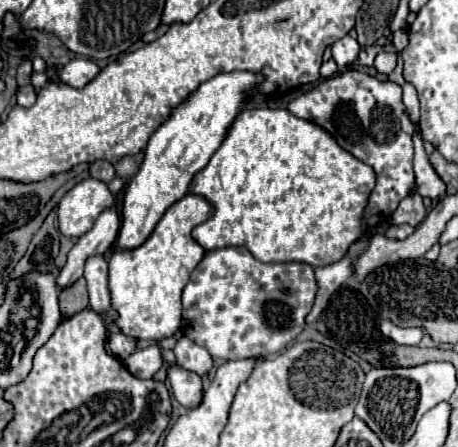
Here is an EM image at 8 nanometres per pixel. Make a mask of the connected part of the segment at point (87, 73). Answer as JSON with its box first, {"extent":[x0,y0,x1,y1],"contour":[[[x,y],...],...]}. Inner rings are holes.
{"extent":[59,57,101,87],"contour":[[[77,57],[73,61],[69,61],[61,73],[59,73],[59,79],[71,87],[85,87],[91,79],[95,79],[95,75],[99,73],[101,69],[97,67],[97,63],[93,63],[91,59],[85,59],[85,57]]]}

